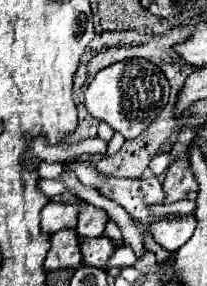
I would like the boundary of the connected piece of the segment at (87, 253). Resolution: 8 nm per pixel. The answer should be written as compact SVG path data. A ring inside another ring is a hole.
M102 236L98 240L80 240L80 248L82 248L84 264L86 266L98 266L98 268L106 268L108 258L116 250L114 242L106 236Z

